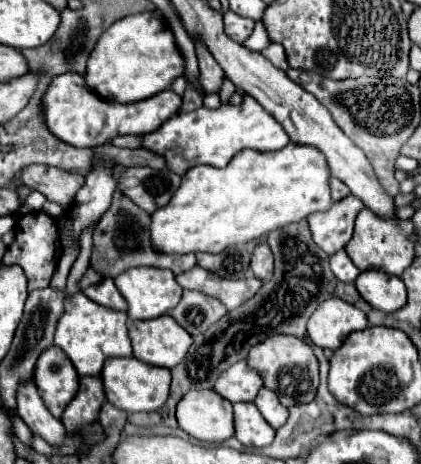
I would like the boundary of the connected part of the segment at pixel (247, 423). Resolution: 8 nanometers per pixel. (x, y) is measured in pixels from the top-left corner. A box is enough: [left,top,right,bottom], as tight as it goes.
[235,403,275,447]

